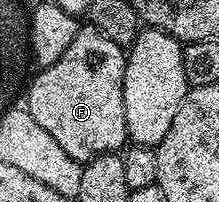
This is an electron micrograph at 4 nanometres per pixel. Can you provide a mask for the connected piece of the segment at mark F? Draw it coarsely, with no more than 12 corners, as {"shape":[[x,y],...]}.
{"shape":[[81,26],[29,113],[71,158],[126,147],[126,49]]}

